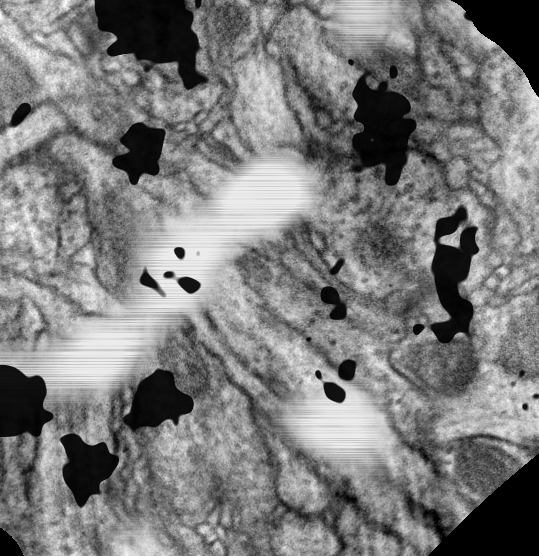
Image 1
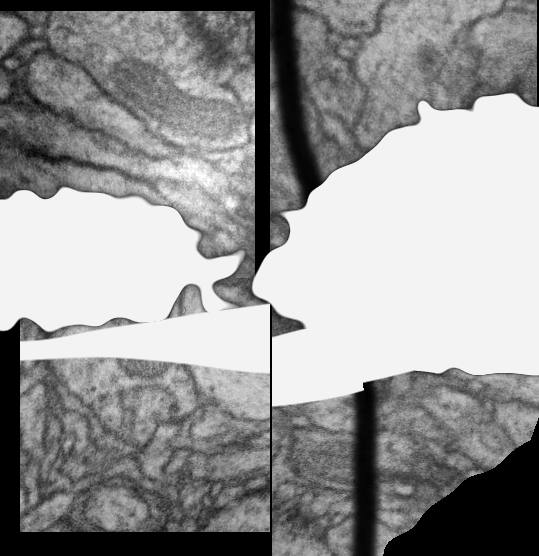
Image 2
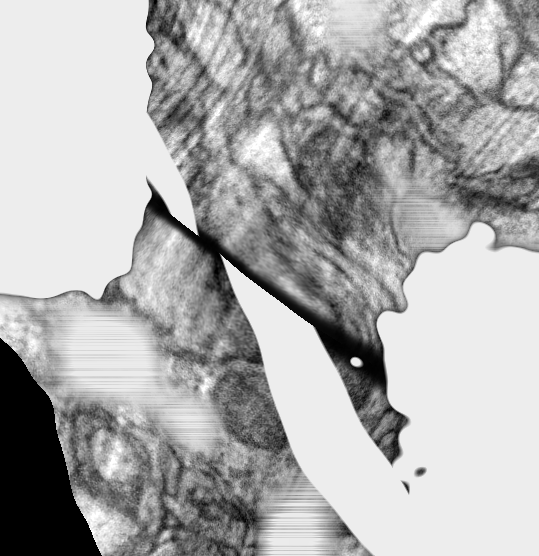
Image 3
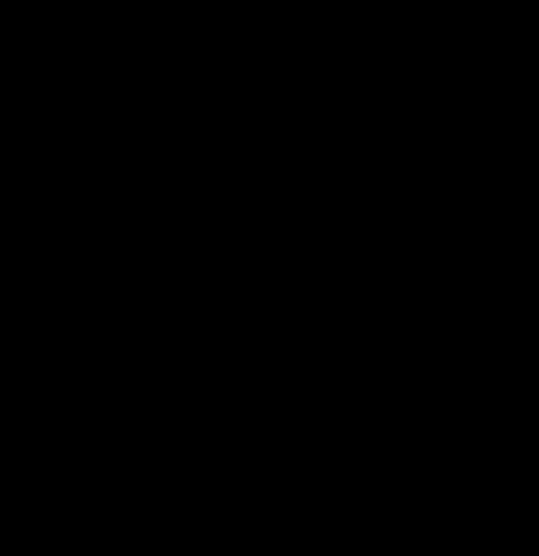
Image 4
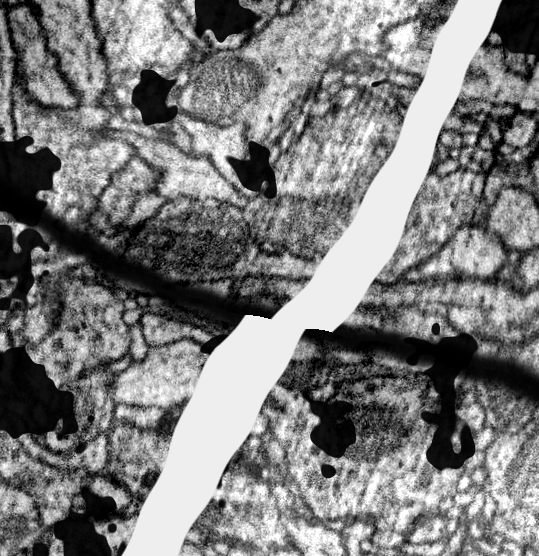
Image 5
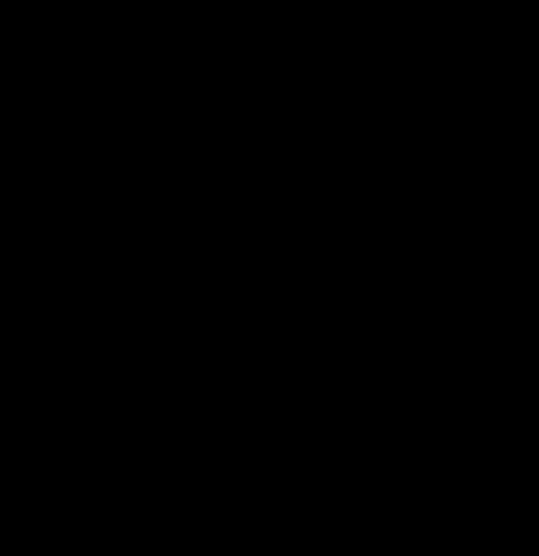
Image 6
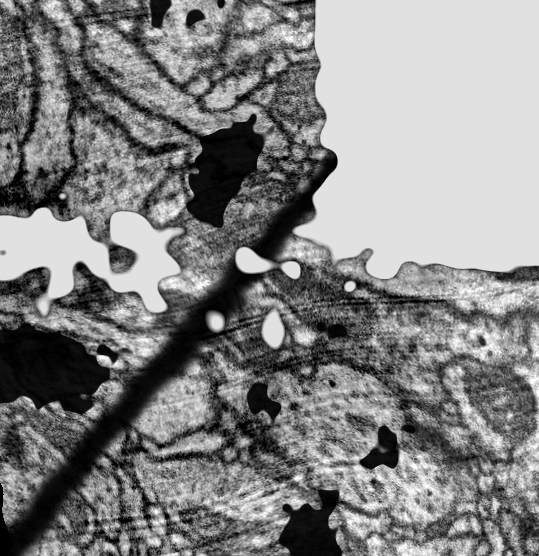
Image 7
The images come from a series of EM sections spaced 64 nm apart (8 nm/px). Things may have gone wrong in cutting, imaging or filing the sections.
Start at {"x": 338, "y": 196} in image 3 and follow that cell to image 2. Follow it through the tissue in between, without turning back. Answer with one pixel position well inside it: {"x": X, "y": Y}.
{"x": 278, "y": 159}

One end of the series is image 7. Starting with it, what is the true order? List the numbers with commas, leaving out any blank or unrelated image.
7, 1, 5, 3, 2

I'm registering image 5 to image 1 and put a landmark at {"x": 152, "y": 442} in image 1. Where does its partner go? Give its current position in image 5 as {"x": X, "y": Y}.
{"x": 326, "y": 132}

